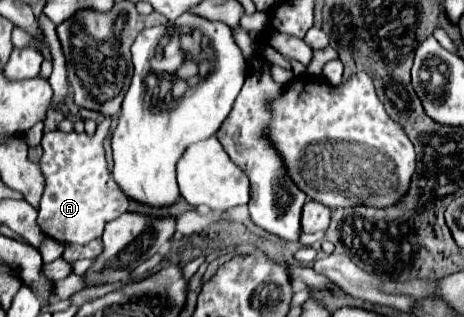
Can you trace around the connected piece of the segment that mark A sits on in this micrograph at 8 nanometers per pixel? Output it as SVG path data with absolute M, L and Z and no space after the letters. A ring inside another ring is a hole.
M105 117L102 123L96 128L94 135L84 133L62 133L62 131L50 131L42 137L42 157L40 157L40 171L44 175L44 193L40 199L40 207L38 207L38 227L46 237L52 237L64 245L86 245L92 239L102 235L102 227L116 219L118 215L122 215L124 211L128 211L128 197L122 195L122 189L118 187L118 183L112 179L110 171L108 171L108 163L106 163L105 149L103 142L110 131L112 119ZM94 207L98 213L98 225L94 225Z

